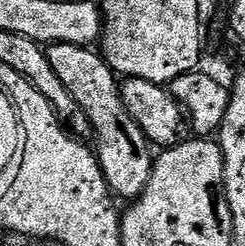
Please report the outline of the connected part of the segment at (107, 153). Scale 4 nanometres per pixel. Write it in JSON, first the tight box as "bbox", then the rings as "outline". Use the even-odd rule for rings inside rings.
{"bbox":[46,44,156,202],"outline":[[[52,44],[46,48],[46,57],[48,62],[52,62],[52,70],[56,70],[64,90],[68,90],[72,98],[76,98],[80,110],[84,110],[88,118],[92,140],[98,143],[98,165],[102,168],[111,193],[117,199],[119,196],[120,199],[126,200],[125,202],[137,200],[148,186],[148,178],[154,169],[156,156],[144,130],[140,130],[140,126],[132,122],[132,114],[124,110],[119,77],[106,65],[101,55],[89,47]]]}

